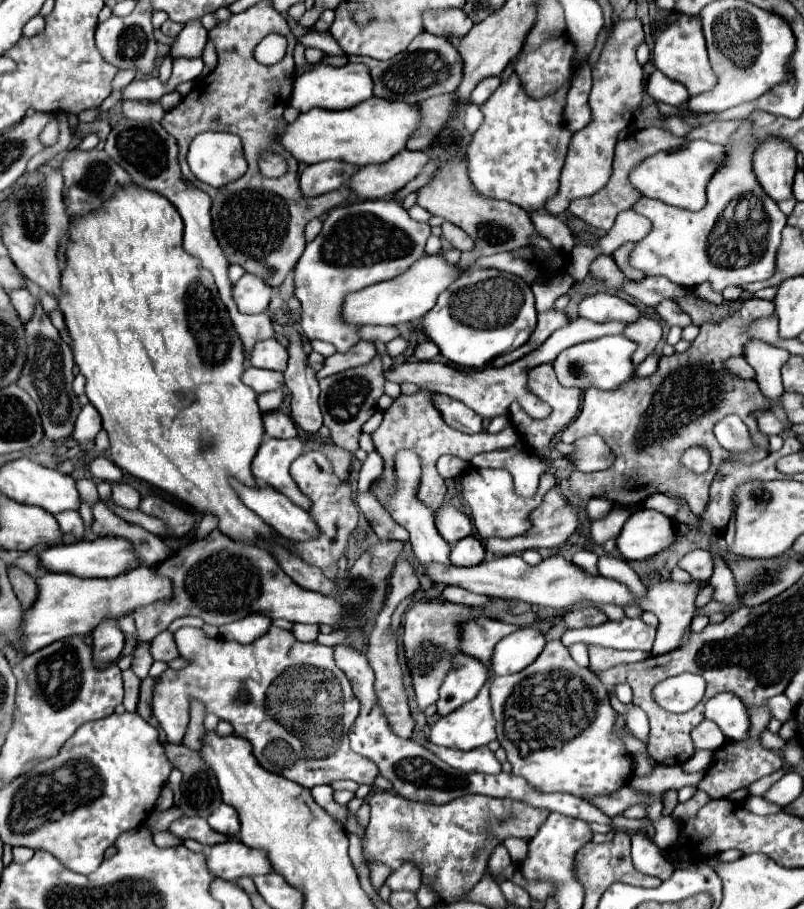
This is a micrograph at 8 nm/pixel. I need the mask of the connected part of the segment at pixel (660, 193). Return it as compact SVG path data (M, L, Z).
M697 139L681 149L667 153L663 151L647 157L637 167L633 167L633 171L629 173L629 181L637 191L641 191L643 197L659 199L673 207L699 211L705 205L705 185L711 179L711 175L719 169L719 163L723 161L723 151L725 147L721 145Z

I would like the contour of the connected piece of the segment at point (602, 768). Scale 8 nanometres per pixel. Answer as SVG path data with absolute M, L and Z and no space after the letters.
M559 639L549 641L541 655L523 671L505 677L495 675L489 691L497 721L497 741L507 749L507 761L513 765L513 773L525 777L535 789L595 797L621 789L633 777L633 757L623 749L623 737L615 733L617 713L609 705L607 687L591 669L579 667Z

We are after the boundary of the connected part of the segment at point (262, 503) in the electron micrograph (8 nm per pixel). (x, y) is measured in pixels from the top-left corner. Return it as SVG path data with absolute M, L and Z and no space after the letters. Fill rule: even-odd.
M231 481L231 485L239 493L241 501L267 525L271 525L281 537L289 541L307 541L319 535L319 529L315 527L315 521L311 521L311 515L305 509L293 505L279 491L271 487L251 489L237 481Z

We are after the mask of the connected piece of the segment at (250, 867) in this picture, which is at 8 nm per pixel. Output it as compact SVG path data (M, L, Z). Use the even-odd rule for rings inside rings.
M237 839L205 847L205 863L209 873L225 881L235 881L245 875L265 875L271 871L271 865L263 851L249 849Z

